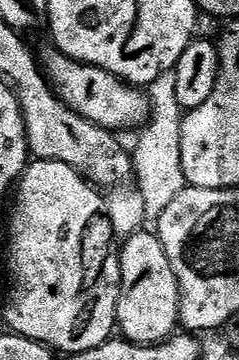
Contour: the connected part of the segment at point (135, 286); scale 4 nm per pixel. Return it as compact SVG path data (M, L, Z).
M140 230L132 236L124 237L122 248L119 248L119 287L117 288L117 322L116 327L124 339L133 344L161 344L174 335L179 328L179 311L181 295L177 279L167 262L161 240L152 231Z

